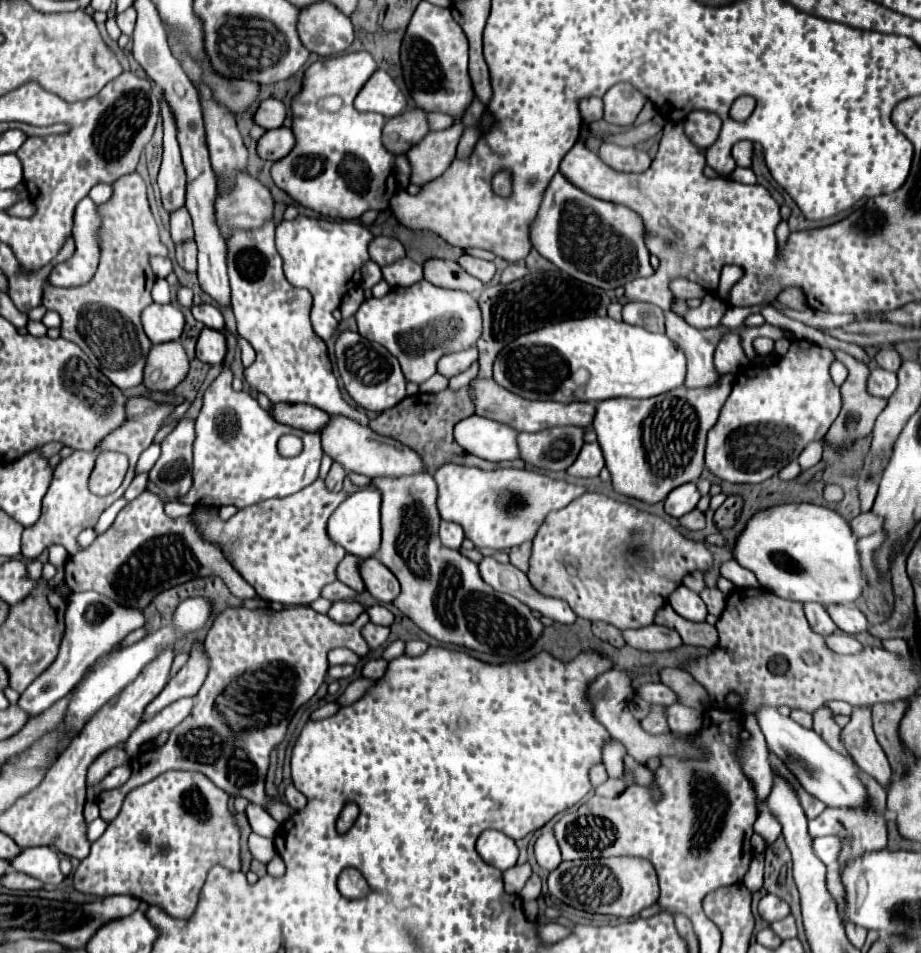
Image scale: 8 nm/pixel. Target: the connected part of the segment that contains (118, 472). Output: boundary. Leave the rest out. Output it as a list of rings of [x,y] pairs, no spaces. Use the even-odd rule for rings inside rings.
[[[100,451],[96,457],[96,465],[92,469],[88,489],[94,495],[110,495],[120,487],[124,473],[128,469],[128,459],[122,453]]]

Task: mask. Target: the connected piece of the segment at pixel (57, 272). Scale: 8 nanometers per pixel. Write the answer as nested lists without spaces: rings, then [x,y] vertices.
[[[84,197],[74,211],[72,236],[75,252],[66,262],[56,265],[48,277],[54,287],[76,287],[92,279],[98,267],[100,247],[96,245],[96,229],[100,227],[100,215],[90,197]]]

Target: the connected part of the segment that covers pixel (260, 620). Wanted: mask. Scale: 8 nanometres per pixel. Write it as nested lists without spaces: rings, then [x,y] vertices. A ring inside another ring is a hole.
[[[228,607],[216,615],[208,635],[206,635],[206,653],[210,657],[210,671],[196,693],[196,705],[192,713],[170,731],[168,741],[162,747],[152,747],[148,751],[138,753],[130,761],[132,775],[130,779],[116,789],[104,791],[98,795],[96,803],[100,807],[100,817],[104,821],[116,819],[124,797],[138,785],[152,781],[156,775],[182,769],[182,771],[198,771],[212,779],[220,789],[224,789],[230,797],[246,797],[252,803],[266,803],[264,779],[268,771],[270,751],[284,739],[288,729],[288,717],[304,705],[322,685],[328,669],[328,651],[337,647],[346,647],[364,657],[370,649],[360,635],[360,629],[368,623],[368,613],[362,613],[354,623],[336,623],[328,615],[316,613],[312,607],[284,607],[282,611],[274,609],[246,609],[246,607]]]

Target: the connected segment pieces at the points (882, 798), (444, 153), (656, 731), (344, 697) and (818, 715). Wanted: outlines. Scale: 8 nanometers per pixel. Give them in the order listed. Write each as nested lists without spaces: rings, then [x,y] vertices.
[[[860,771],[860,779],[866,783],[866,789],[870,793],[870,807],[876,809],[824,809],[822,815],[818,815],[816,819],[808,821],[808,835],[810,837],[822,837],[822,835],[834,835],[840,839],[842,849],[838,853],[838,865],[842,867],[844,863],[848,863],[854,857],[860,857],[864,853],[872,853],[872,851],[880,851],[886,849],[888,839],[886,839],[886,821],[884,821],[884,811],[886,811],[886,789],[872,781],[866,773]]]
[[[458,123],[444,131],[432,131],[406,153],[412,169],[410,183],[424,185],[448,169],[450,161],[454,159],[462,129],[462,123]]]
[[[652,705],[648,717],[642,719],[642,727],[644,731],[652,733],[652,735],[660,735],[670,731],[668,723],[666,723],[666,707],[664,705]]]
[[[364,677],[354,679],[354,681],[346,687],[346,691],[344,691],[340,697],[336,697],[336,703],[338,703],[340,707],[344,707],[344,705],[350,705],[350,703],[358,701],[358,697],[362,697],[362,695],[366,693],[366,689],[372,687],[372,683],[374,683],[374,681],[364,679]]]
[[[822,705],[822,709],[816,709],[816,711],[812,713],[812,717],[814,717],[814,731],[816,731],[820,737],[824,737],[824,741],[828,741],[830,745],[834,745],[836,751],[840,751],[840,753],[846,755],[846,751],[844,751],[844,747],[840,745],[840,741],[836,741],[836,737],[840,735],[840,727],[838,727],[836,721],[834,721],[834,713],[832,713],[826,705]]]

